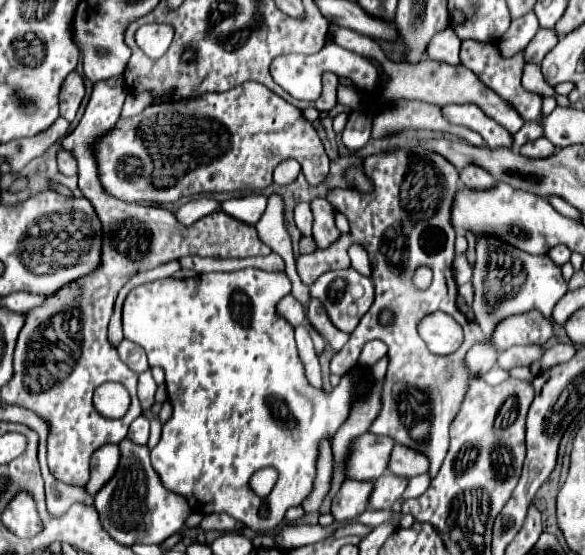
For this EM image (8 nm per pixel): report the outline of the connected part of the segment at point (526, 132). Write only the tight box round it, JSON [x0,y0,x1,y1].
[513,123,543,149]

